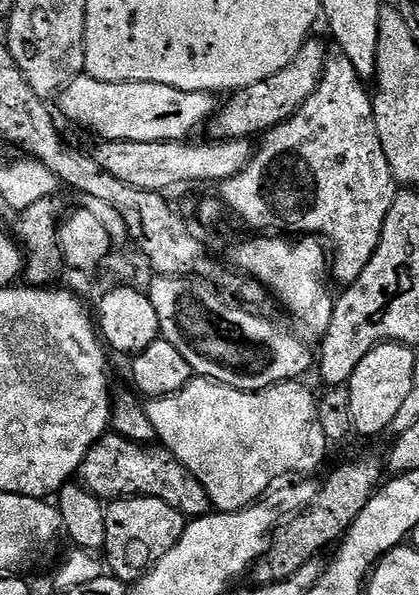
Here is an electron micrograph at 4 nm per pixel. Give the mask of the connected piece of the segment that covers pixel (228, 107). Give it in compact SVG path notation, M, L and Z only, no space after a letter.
M316 36L309 37L308 41L302 44L298 56L294 56L294 60L290 60L290 64L282 68L282 72L274 72L274 76L233 93L229 97L232 99L225 106L223 103L207 123L206 130L212 133L209 135L216 140L251 139L252 134L263 135L286 119L292 118L294 112L298 112L298 108L302 108L302 104L306 104L306 100L310 100L312 93L318 88L329 53L329 47L324 47Z

